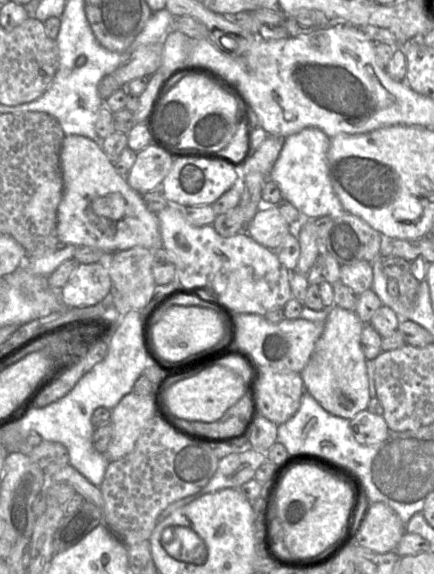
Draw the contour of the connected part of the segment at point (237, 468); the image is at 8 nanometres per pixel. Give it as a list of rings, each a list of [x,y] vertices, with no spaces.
[[[245,447],[218,462],[218,468],[208,484],[198,493],[182,498],[167,506],[157,517],[157,523],[164,521],[174,511],[202,497],[225,488],[239,489],[255,477],[257,469],[267,460],[265,452]]]

